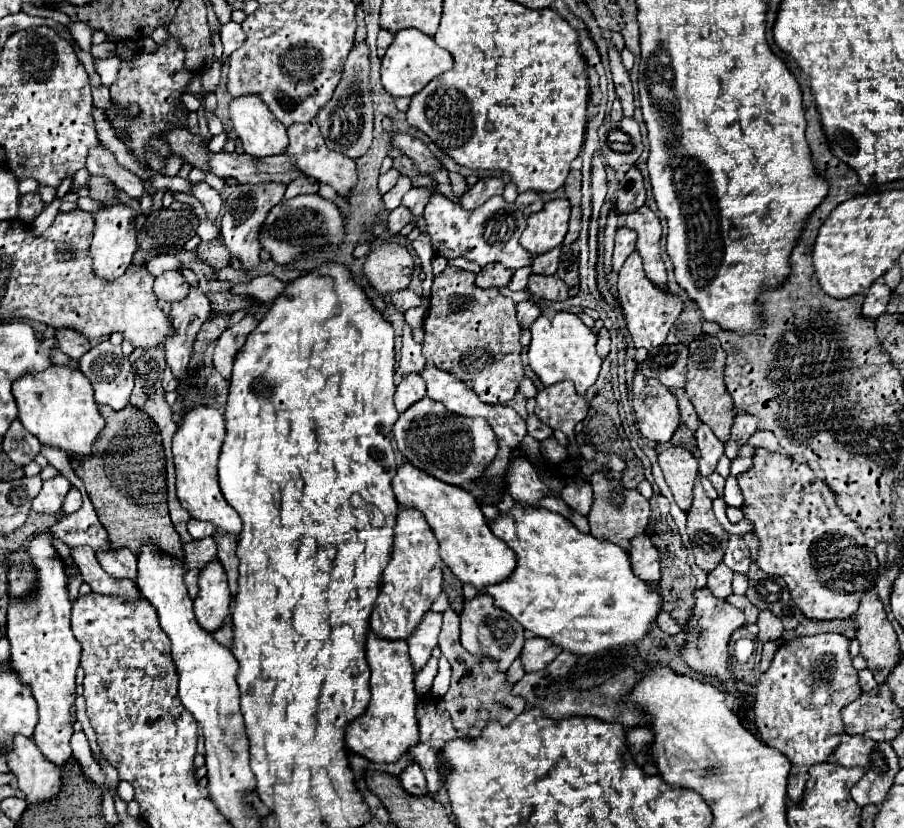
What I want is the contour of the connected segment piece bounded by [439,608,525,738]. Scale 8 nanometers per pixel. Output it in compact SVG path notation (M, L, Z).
M447 608L443 612L443 628L439 634L439 648L443 656L449 660L453 668L453 678L447 694L443 696L443 704L453 720L453 726L465 736L465 738L479 738L483 728L495 720L501 722L501 726L507 726L515 716L519 716L525 710L525 702L519 696L511 694L511 684L507 684L505 674L495 670L495 662L473 658L467 654L459 642L459 616L453 612L453 608Z

